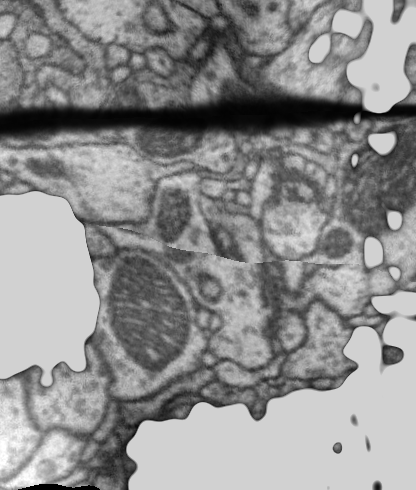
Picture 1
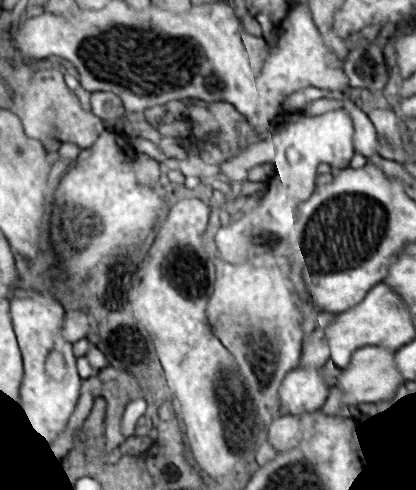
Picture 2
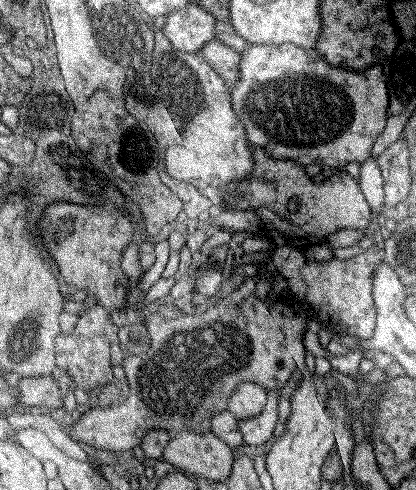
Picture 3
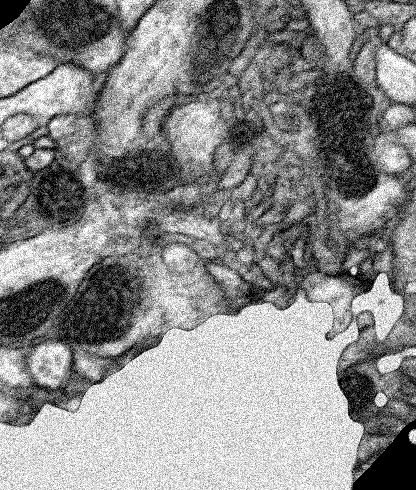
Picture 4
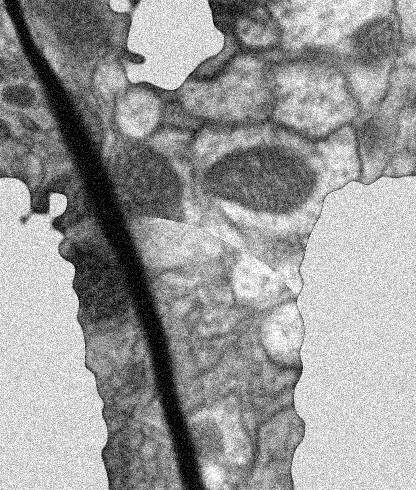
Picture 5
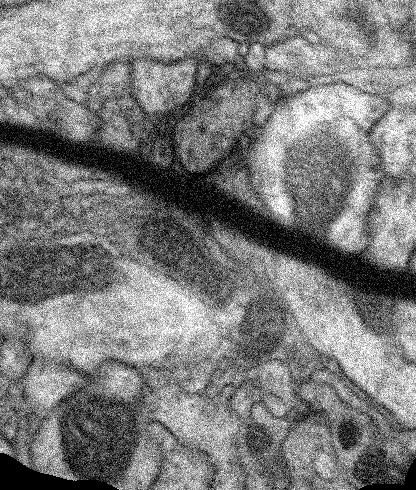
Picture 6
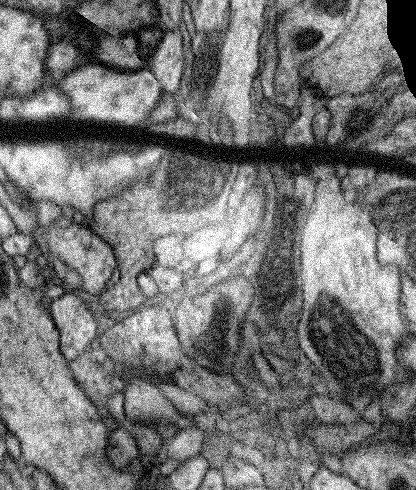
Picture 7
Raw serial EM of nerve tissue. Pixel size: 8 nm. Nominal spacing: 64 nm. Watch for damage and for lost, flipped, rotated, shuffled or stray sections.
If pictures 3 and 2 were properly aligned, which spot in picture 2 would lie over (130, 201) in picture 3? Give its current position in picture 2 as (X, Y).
(161, 229)

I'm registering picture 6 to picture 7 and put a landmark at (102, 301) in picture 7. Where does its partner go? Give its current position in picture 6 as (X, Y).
(165, 134)

